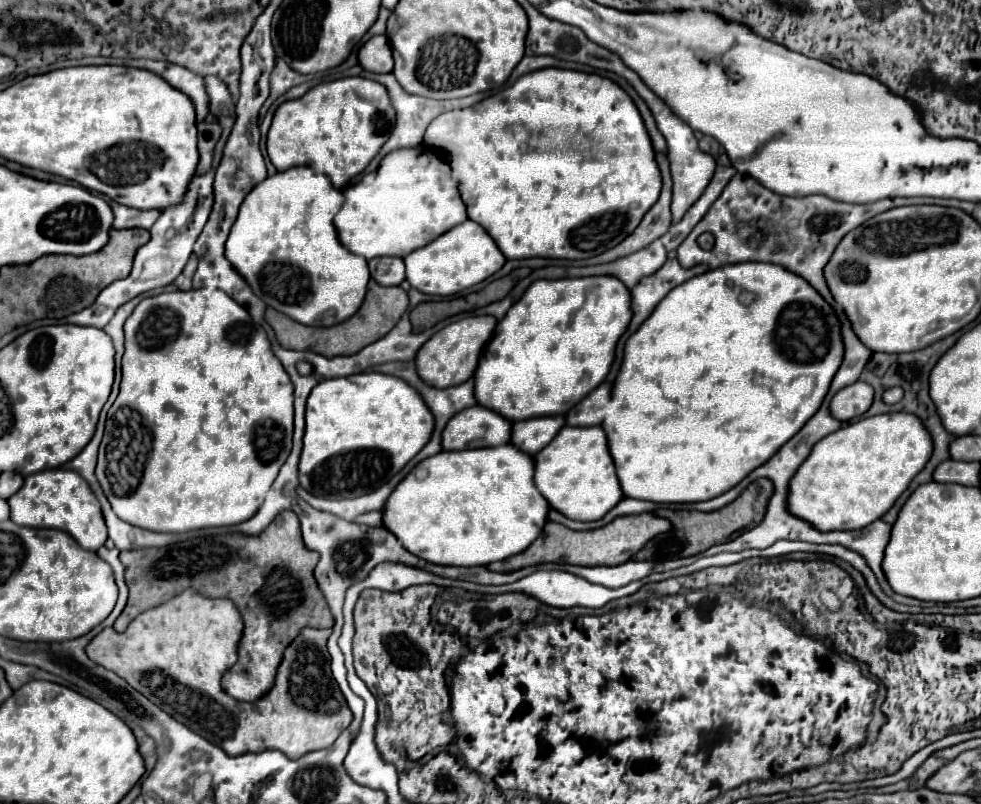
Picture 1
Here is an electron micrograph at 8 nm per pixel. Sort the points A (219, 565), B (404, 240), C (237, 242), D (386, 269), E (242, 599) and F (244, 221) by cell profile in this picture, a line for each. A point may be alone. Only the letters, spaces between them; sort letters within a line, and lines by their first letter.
A E
B
C F
D

